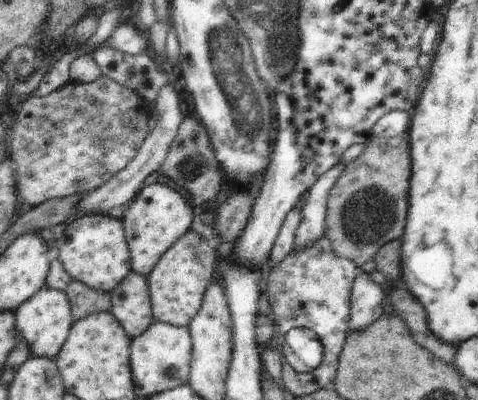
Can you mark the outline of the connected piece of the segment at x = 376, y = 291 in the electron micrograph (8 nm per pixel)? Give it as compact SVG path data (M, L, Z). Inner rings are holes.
M359 272L350 295L349 334L365 331L383 315L383 302L387 294L388 286L376 284L369 274Z

